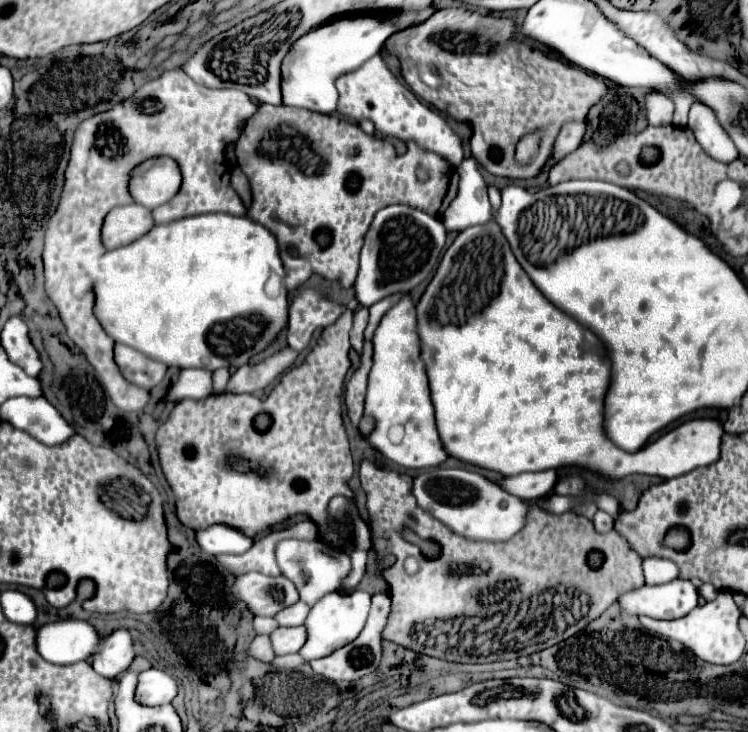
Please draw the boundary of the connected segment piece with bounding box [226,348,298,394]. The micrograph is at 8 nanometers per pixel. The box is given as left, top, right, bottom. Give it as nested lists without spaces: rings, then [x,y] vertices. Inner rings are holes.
[[[286,348],[286,350],[278,352],[272,358],[266,358],[264,362],[260,362],[256,366],[238,368],[230,378],[226,392],[244,394],[244,392],[254,392],[254,390],[266,388],[280,372],[284,372],[296,360],[296,356],[298,354],[292,348]]]

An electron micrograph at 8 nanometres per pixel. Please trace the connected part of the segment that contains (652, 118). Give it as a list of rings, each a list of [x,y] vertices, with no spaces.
[[[648,92],[644,96],[644,108],[646,108],[648,124],[652,124],[652,126],[672,124],[674,102],[666,94],[662,94],[662,92]]]

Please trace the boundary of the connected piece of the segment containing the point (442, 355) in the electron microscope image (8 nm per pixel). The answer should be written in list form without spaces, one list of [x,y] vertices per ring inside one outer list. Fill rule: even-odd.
[[[494,222],[484,226],[470,226],[458,234],[454,244],[446,250],[416,310],[422,360],[428,370],[432,404],[436,408],[436,426],[444,448],[458,460],[500,472],[502,476],[562,466],[580,466],[610,480],[620,480],[626,474],[682,476],[698,466],[708,466],[718,460],[720,438],[724,434],[718,420],[684,422],[634,454],[620,450],[610,442],[604,432],[604,398],[610,386],[612,368],[606,346],[594,332],[590,332],[566,312],[554,308],[554,304],[550,304],[550,300],[538,292],[522,266],[516,262],[504,234]],[[470,250],[492,250],[474,252],[474,256],[482,254],[484,258],[500,258],[502,254],[504,274],[500,280],[500,292],[490,300],[490,304],[484,306],[478,314],[468,316],[464,324],[456,324],[454,318],[448,318],[448,314],[442,312],[442,298],[462,298],[460,288],[448,282],[452,282],[452,258],[460,258],[460,252],[466,258],[466,252]]]

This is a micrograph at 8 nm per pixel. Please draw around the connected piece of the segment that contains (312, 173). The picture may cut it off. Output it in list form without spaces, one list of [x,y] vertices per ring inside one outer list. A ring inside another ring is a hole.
[[[260,104],[258,112],[250,118],[250,122],[246,124],[244,128],[244,134],[242,138],[236,142],[236,154],[238,154],[238,162],[242,166],[242,172],[248,176],[250,180],[250,186],[252,186],[252,206],[248,210],[248,216],[260,224],[264,224],[276,238],[278,238],[278,244],[280,244],[280,256],[282,256],[282,262],[284,262],[284,268],[286,268],[286,288],[288,290],[296,290],[298,286],[302,286],[312,274],[320,274],[322,278],[326,280],[340,280],[340,284],[344,288],[352,288],[354,280],[356,280],[356,272],[358,272],[358,256],[360,256],[360,250],[362,250],[362,244],[364,244],[364,234],[368,232],[368,226],[374,218],[374,214],[384,208],[384,206],[390,206],[390,204],[408,204],[408,206],[414,206],[418,210],[424,210],[424,212],[430,212],[434,216],[442,216],[444,212],[444,198],[450,190],[450,202],[454,200],[456,196],[456,168],[446,162],[444,158],[440,158],[438,154],[434,152],[426,152],[424,148],[418,148],[418,144],[414,142],[406,142],[406,152],[402,156],[396,154],[394,150],[394,144],[388,142],[388,140],[382,140],[382,138],[376,138],[376,136],[368,136],[360,130],[360,126],[352,124],[352,122],[346,122],[346,120],[340,120],[336,116],[326,116],[326,114],[318,114],[318,112],[310,112],[310,110],[302,110],[302,108],[290,108],[290,106],[270,106],[270,104]],[[418,166],[420,170],[426,174],[426,178],[422,180],[422,176],[418,176]],[[364,184],[364,190],[358,190],[358,186]],[[324,232],[328,236],[328,244],[326,246],[320,246],[316,242],[316,236]]]

